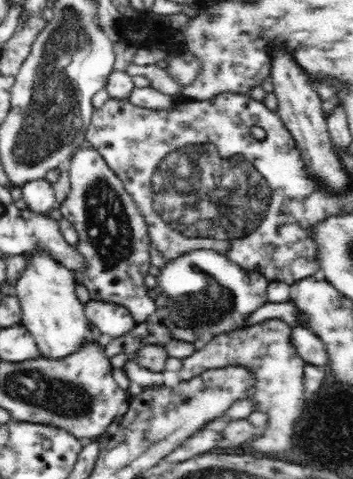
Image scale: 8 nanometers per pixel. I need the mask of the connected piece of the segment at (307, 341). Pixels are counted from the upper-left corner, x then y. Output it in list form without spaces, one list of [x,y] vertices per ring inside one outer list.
[[[292,328],[292,343],[297,355],[300,355],[306,363],[320,365],[326,368],[329,364],[329,355],[324,342],[313,334],[310,328]]]

